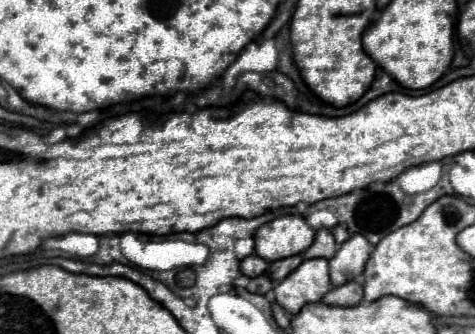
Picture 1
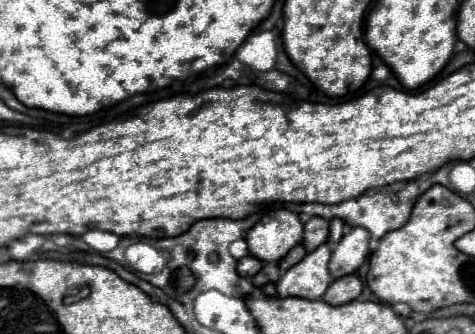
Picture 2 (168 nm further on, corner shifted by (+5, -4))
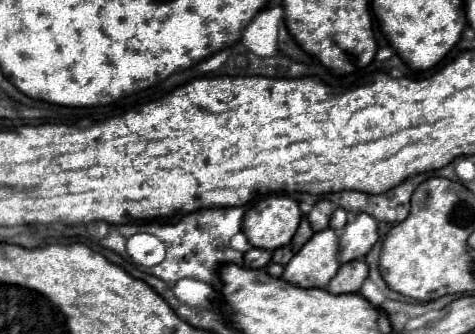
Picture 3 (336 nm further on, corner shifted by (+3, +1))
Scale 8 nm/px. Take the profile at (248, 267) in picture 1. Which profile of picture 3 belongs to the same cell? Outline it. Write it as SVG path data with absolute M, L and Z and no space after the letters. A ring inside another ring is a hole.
M249 249L245 253L247 269L261 269L261 267L269 265L269 261L271 261L271 251L267 251L267 249Z

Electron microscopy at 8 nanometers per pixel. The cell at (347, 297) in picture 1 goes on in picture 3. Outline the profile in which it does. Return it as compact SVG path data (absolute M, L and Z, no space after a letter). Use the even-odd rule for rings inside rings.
M355 259L351 263L341 265L341 269L337 271L337 275L329 281L327 291L335 293L335 295L343 295L343 293L357 293L363 285L363 281L367 279L367 263L363 259Z

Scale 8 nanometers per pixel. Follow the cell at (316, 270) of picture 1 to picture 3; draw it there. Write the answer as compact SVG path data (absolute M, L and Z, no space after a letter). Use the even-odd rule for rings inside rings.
M331 227L315 233L311 241L307 241L307 245L303 245L303 249L285 265L283 281L305 289L327 287L339 269L337 245L337 233Z

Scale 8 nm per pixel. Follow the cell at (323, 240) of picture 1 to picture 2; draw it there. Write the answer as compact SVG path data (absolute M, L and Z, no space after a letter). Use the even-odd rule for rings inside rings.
M313 216L305 224L305 232L303 232L303 244L307 252L313 252L317 246L321 246L321 242L327 242L327 234L329 234L329 220Z

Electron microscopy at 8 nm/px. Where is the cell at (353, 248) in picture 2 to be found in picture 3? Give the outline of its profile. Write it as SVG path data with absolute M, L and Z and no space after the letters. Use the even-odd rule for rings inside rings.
M359 213L355 221L347 223L339 231L339 263L363 259L377 239L377 221L367 213Z

